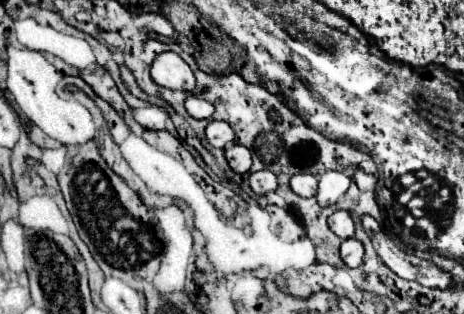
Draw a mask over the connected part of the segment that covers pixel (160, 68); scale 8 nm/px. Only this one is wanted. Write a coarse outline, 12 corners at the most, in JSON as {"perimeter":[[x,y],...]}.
{"perimeter":[[162,52],[152,80],[170,90],[194,90],[196,78],[176,52]]}

